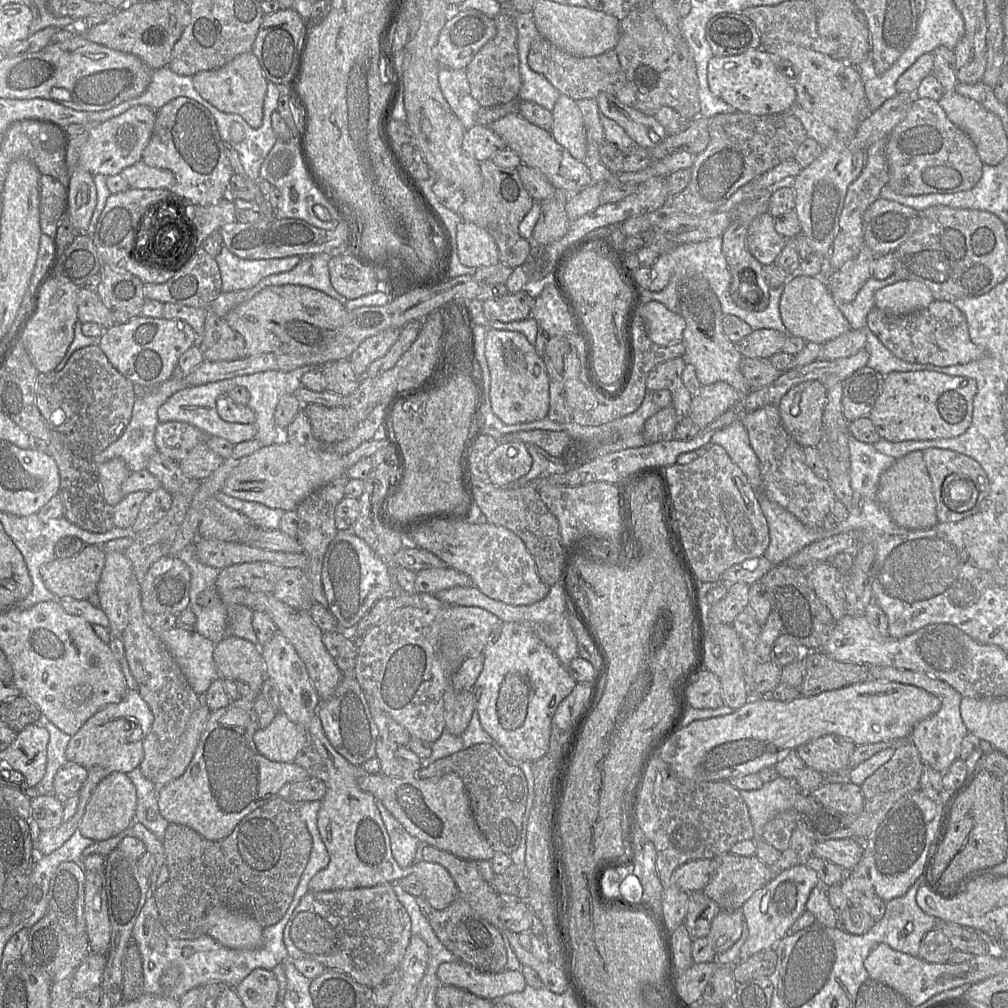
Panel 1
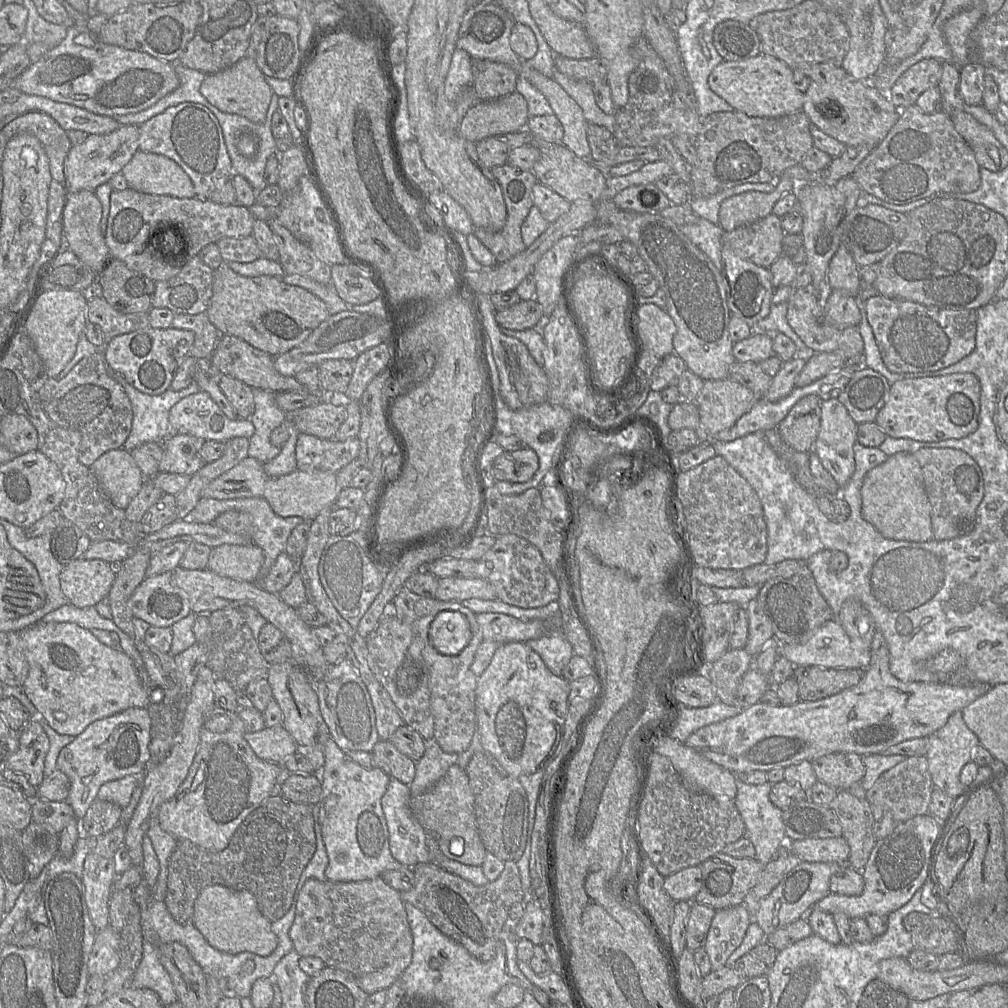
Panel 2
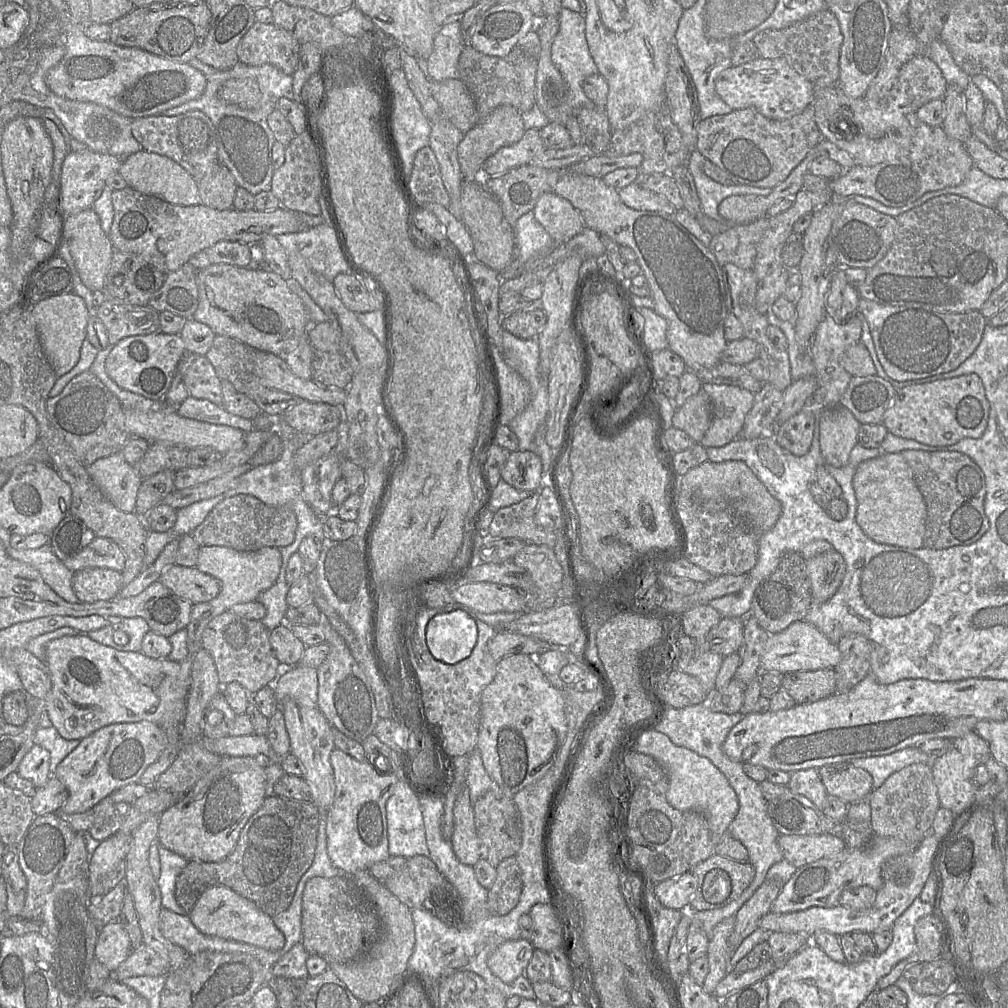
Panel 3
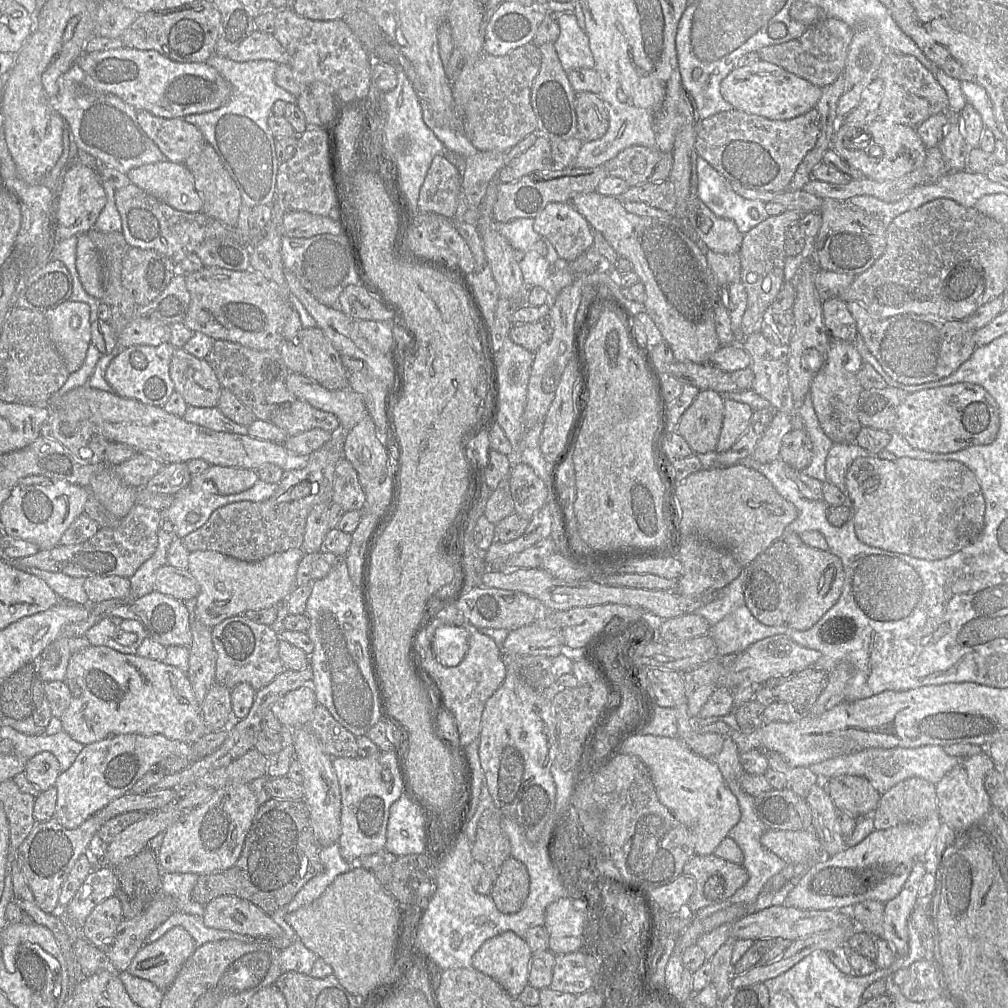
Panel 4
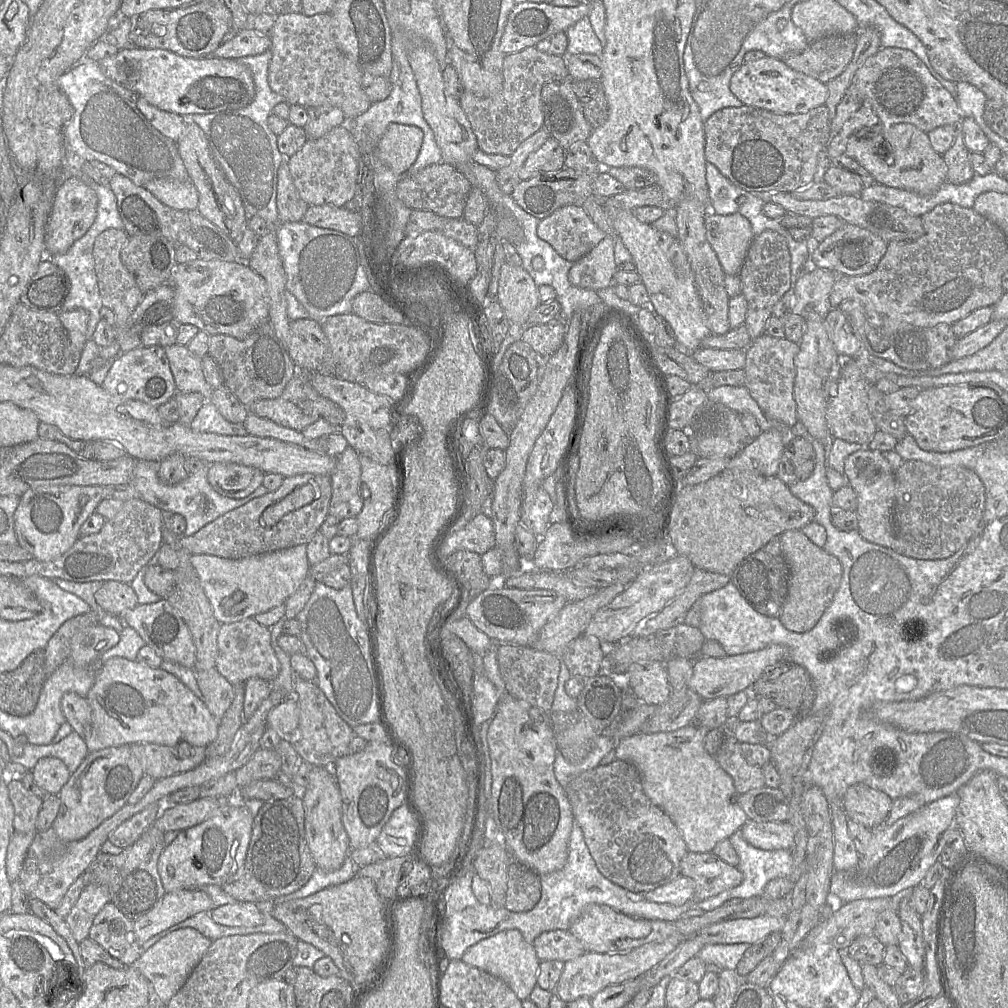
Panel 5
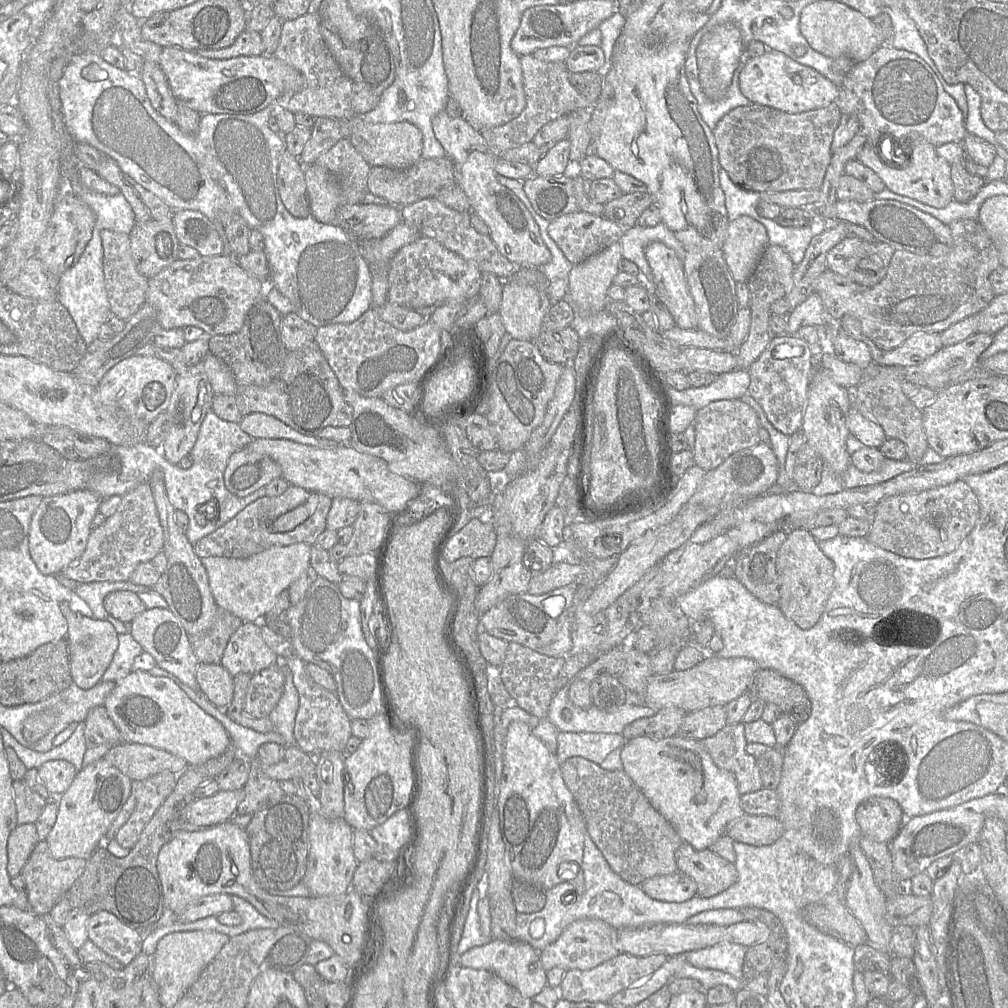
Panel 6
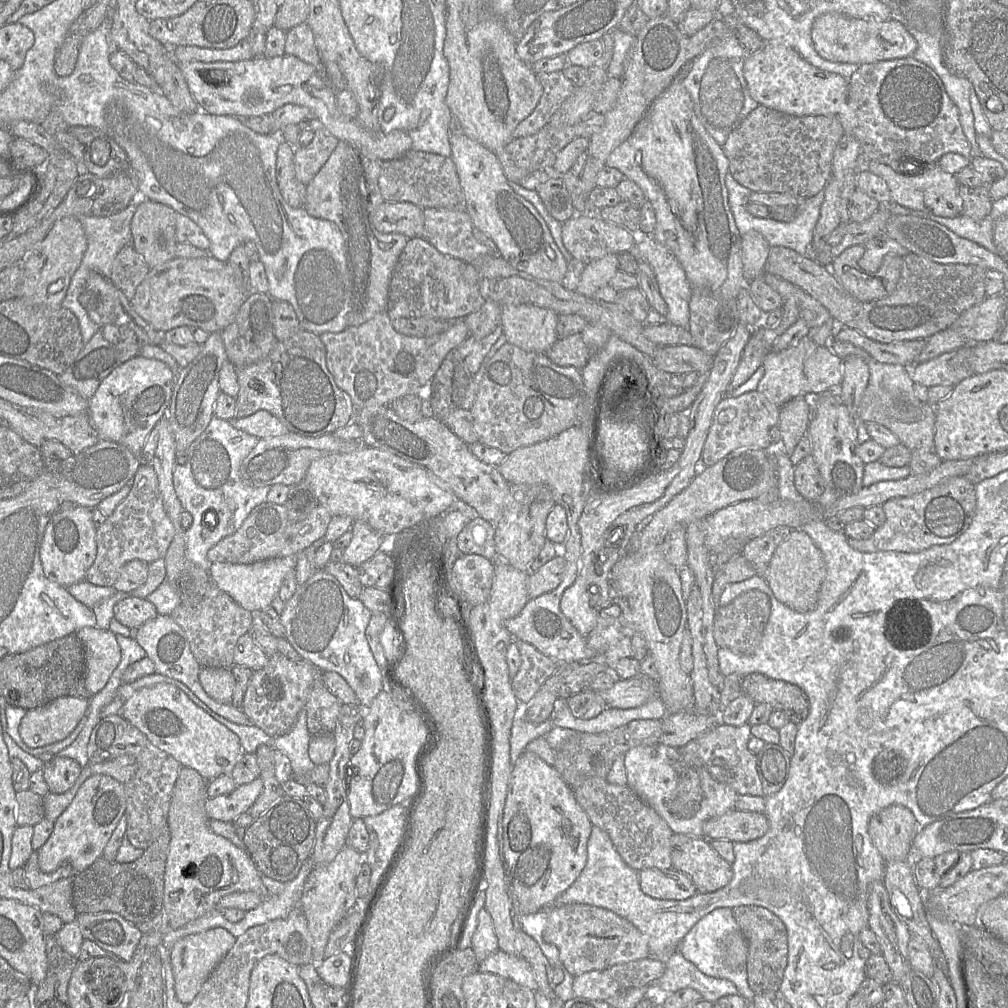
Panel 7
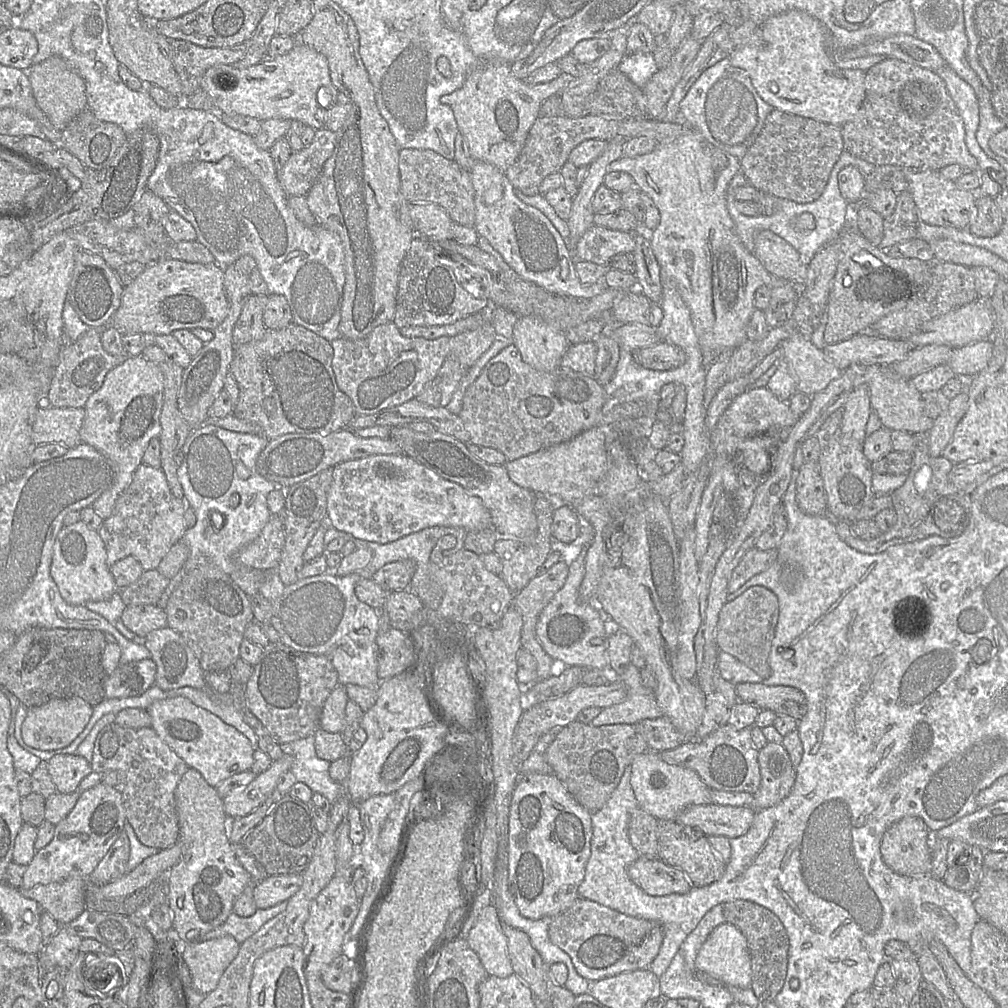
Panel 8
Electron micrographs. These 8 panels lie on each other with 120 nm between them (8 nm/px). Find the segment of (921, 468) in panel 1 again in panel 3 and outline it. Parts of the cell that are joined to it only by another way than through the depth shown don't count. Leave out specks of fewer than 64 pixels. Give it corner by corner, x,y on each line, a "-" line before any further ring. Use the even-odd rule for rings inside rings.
881,453
878,457
862,461
853,475
852,486
857,501
856,523
866,536
880,544
913,549
923,548
926,506
915,484
911,469
900,453

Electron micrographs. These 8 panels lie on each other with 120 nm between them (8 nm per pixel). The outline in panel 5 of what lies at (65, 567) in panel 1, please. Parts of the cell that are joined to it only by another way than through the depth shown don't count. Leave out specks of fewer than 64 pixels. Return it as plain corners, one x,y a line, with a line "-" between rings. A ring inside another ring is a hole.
115,580
104,581
102,587
95,592
94,597
103,611
115,616
139,604
137,595
130,584

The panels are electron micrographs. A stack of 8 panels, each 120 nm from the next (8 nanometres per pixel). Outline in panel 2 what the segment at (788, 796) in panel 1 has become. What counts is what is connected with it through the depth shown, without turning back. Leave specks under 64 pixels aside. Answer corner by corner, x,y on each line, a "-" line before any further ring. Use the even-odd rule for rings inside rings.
736,774
735,784
737,794
734,802
745,824
744,837
749,839
755,848
755,859
766,866
771,860
787,855
790,850
786,843
783,811
776,807
769,798
773,784
768,781
761,785
746,784

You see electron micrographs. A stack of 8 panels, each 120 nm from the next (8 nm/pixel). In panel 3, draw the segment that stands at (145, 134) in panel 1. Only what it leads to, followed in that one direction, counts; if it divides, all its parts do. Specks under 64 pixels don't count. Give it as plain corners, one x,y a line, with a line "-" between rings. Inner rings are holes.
87,150
85,152
70,151
63,162
58,213
61,214
64,221
66,216
79,213
83,210
93,207
107,184
110,175
119,171
123,159
109,155

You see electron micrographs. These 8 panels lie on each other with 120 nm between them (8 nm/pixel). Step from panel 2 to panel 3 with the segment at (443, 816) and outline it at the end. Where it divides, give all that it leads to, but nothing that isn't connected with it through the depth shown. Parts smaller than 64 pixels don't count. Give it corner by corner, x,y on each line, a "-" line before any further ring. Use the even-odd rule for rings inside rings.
466,781
455,800
453,816
454,830
451,837
453,851
461,863
474,866
481,859
481,847

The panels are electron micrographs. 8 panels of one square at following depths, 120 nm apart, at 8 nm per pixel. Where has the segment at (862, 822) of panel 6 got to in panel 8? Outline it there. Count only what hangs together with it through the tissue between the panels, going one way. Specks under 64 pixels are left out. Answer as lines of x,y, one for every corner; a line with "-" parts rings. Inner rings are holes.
907,816
884,833
880,851
885,864
906,876
930,876
932,832
917,816

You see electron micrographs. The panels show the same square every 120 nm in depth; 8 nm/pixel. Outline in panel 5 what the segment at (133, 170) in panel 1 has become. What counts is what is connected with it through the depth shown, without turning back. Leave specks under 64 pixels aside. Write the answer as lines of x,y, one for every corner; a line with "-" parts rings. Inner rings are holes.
153,179
144,187
155,195
162,203
177,210
196,210
199,195
194,183
188,179

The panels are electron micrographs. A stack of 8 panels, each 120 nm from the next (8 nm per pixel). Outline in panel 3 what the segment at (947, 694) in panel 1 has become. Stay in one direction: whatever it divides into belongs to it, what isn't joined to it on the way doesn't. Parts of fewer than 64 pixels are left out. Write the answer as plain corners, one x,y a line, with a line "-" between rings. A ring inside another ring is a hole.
975,731
952,740
950,749
942,756
934,759
931,765
934,782
937,788
940,806
950,810
956,817
963,816
974,804
977,787
972,782
975,768
984,765
992,757
989,746

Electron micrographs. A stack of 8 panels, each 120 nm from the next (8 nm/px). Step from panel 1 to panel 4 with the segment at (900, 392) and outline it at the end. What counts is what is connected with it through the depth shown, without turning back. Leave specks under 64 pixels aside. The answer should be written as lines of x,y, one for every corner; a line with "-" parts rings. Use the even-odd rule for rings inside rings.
960,382
908,393
896,411
894,431
916,449
950,453
990,444
999,430
998,407
980,385

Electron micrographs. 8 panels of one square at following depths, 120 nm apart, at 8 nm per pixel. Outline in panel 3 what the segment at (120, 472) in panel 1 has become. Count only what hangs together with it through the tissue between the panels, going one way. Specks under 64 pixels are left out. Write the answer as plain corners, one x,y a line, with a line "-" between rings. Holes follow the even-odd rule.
121,453
96,460
87,473
105,498
117,509
134,513
142,478

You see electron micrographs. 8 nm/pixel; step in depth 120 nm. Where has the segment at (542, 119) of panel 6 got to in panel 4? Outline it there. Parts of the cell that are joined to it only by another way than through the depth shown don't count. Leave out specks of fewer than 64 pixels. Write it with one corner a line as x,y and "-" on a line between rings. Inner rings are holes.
530,42
502,56
483,52
473,64
464,63
457,79
451,82
452,94
462,114
462,131
478,151
506,152
537,131
531,90
541,61
539,48

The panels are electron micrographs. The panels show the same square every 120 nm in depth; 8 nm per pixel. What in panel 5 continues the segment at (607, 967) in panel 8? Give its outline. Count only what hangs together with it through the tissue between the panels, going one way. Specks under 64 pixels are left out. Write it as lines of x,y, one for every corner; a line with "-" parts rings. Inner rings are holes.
552,930
541,933
533,942
536,956
540,961
575,959
586,950
569,930

